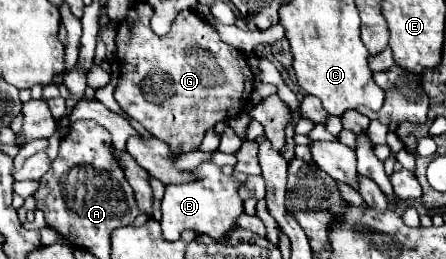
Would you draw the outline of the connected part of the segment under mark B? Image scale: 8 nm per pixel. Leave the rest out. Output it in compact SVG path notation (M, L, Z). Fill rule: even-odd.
M204 161L192 173L196 175L198 181L188 181L184 185L166 185L160 203L160 211L162 211L160 225L162 225L164 239L176 241L180 239L182 231L192 229L196 233L206 233L212 239L220 241L236 225L238 215L244 211L242 199L238 197L240 183L234 177L224 175L212 161Z

